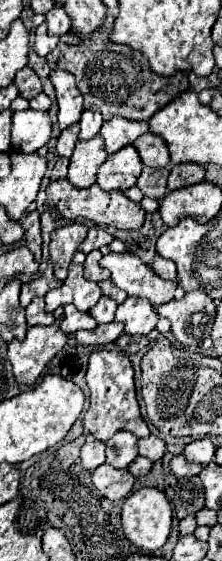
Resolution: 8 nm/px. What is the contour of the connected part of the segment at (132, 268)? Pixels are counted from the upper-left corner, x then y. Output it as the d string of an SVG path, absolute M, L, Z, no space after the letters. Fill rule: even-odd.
M125 252L125 254L107 254L101 258L101 266L111 272L111 282L125 290L129 296L143 296L155 308L173 300L177 282L163 280L149 268L141 258Z

